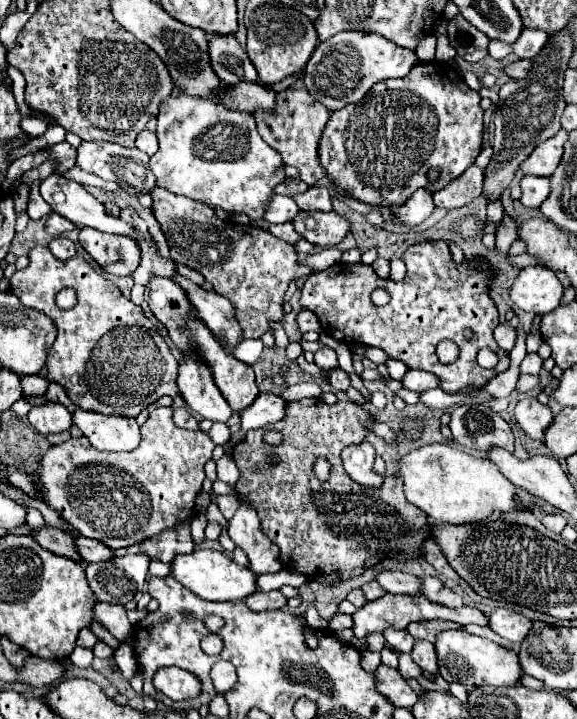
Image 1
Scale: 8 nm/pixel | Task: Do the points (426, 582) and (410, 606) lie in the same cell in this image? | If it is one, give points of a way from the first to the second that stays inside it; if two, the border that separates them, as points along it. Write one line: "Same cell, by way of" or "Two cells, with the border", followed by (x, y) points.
Two cells, with the border (422, 594), (425, 595), (427, 599), (433, 601), (433, 603), (445, 605), (445, 607), (458, 609), (464, 606)

